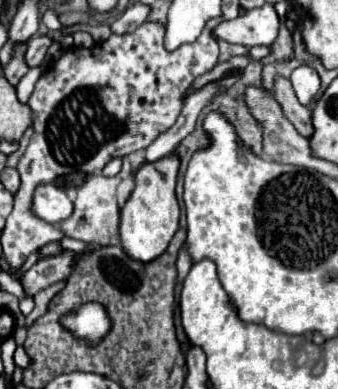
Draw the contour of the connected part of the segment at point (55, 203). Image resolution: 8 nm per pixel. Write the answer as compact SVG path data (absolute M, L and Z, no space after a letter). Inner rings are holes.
M41 184L33 192L31 212L49 224L55 224L71 216L71 208L73 208L73 202L55 184Z

